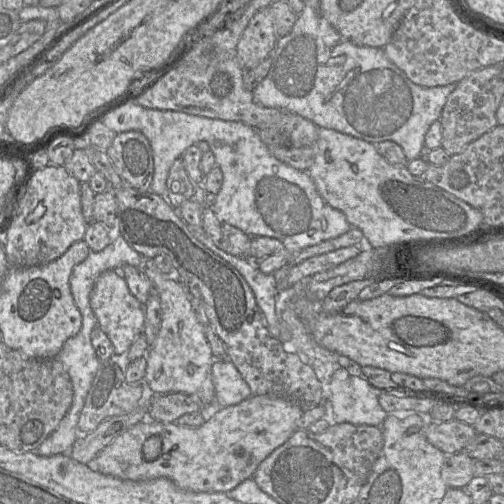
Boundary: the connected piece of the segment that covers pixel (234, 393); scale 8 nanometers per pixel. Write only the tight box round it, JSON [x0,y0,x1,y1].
[211,360,252,407]

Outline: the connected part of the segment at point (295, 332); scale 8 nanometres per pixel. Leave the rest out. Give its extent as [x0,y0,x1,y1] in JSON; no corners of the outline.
[276,283,340,383]

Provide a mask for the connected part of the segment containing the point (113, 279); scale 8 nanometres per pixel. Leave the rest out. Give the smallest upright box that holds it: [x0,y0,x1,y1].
[90,270,144,358]

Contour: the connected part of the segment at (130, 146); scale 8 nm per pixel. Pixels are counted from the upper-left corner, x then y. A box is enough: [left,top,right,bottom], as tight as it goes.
[106,131,154,191]

